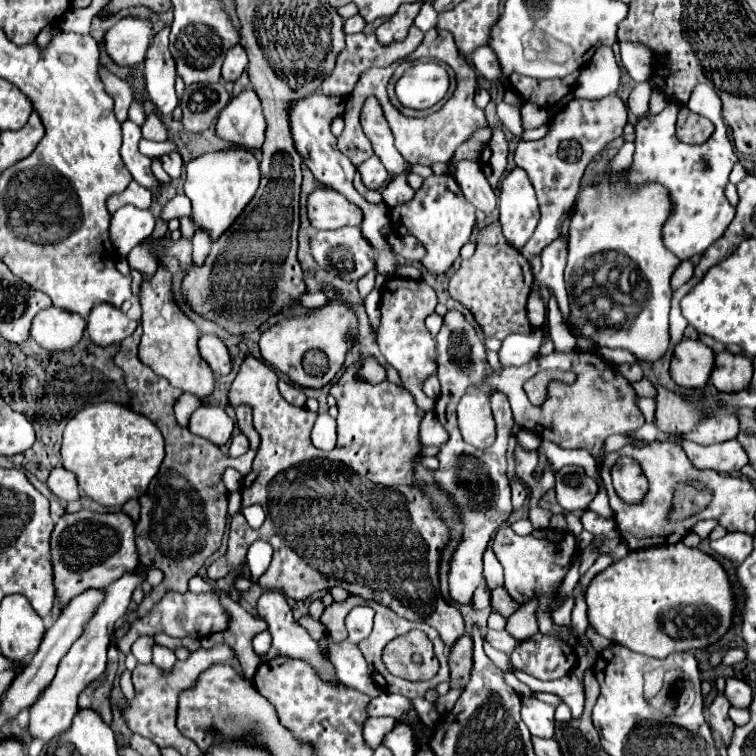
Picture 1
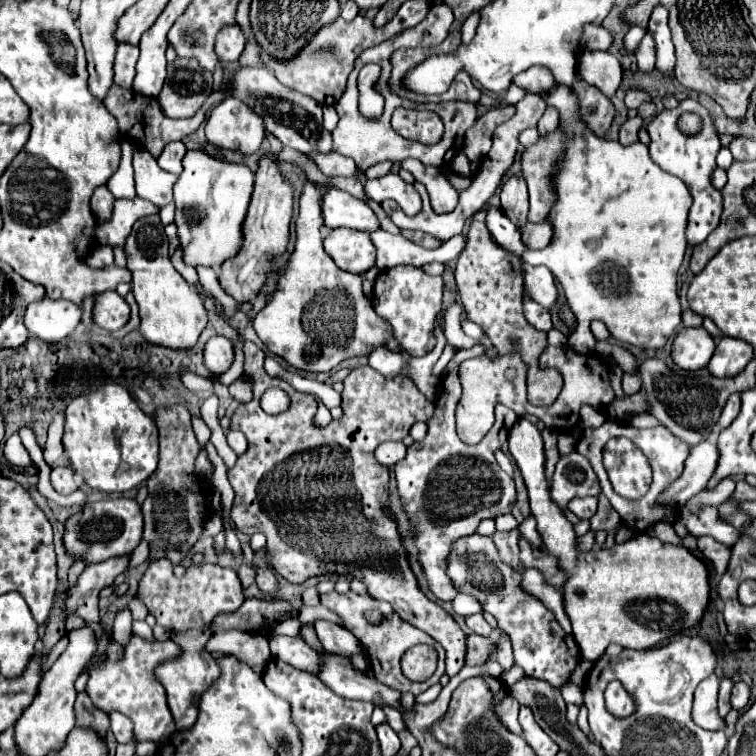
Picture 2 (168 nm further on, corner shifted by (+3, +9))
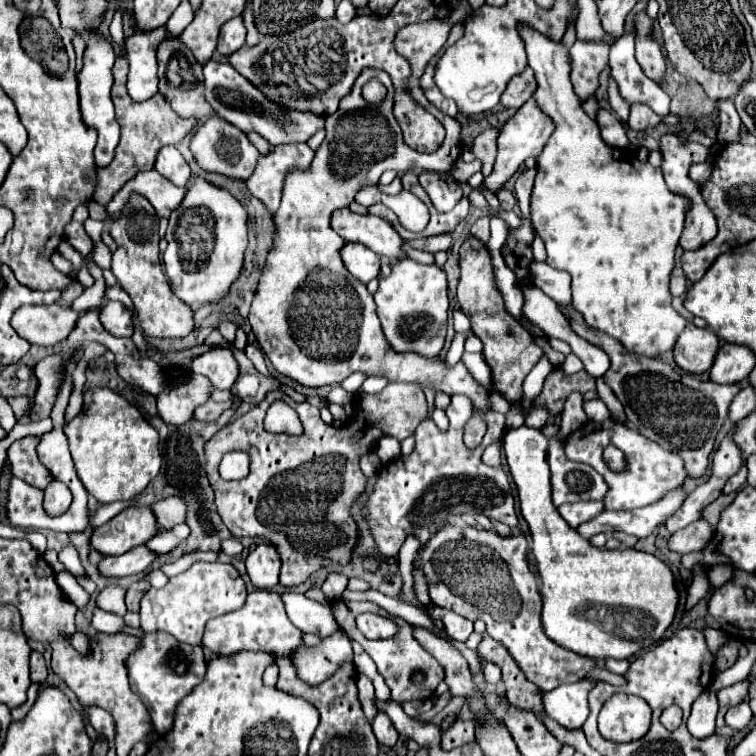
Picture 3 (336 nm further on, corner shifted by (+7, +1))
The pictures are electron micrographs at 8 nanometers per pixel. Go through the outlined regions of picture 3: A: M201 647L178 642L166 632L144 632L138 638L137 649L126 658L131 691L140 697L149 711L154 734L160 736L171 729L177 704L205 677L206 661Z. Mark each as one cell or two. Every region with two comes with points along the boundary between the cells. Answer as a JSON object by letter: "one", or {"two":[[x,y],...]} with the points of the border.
{"A":"one"}

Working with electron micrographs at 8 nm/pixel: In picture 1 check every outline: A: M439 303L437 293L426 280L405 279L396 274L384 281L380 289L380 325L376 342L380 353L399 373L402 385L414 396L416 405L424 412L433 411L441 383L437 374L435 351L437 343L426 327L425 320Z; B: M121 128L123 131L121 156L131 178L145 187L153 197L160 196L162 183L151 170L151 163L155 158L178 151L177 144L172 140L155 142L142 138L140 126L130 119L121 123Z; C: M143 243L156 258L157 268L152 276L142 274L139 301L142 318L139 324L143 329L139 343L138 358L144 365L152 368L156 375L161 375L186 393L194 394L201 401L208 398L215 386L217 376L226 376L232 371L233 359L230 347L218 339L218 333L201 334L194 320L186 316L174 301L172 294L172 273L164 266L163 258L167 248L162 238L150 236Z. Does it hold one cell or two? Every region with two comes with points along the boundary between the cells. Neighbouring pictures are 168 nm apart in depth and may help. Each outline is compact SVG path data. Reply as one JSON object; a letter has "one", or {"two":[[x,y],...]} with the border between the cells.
{"A":{"two":[[436,372],[431,372],[420,384],[421,390],[434,400]]},"B":{"two":[[142,138],[138,142],[137,148],[153,159]]},"C":{"two":[[201,334],[197,342],[199,355],[216,376]]}}

